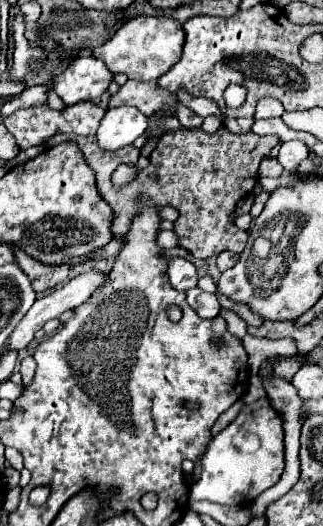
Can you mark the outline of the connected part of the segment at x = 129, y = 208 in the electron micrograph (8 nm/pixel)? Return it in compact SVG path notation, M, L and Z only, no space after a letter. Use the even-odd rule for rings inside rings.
M190 129L170 131L164 133L158 145L154 147L152 165L138 171L136 179L130 181L128 185L114 187L112 173L116 171L116 167L120 164L134 165L140 156L139 150L133 145L117 151L100 149L94 135L88 137L54 135L48 141L44 141L44 147L56 146L66 139L76 141L78 147L82 147L84 159L96 171L96 187L114 211L114 223L112 223L114 235L122 237L126 229L130 229L130 219L134 217L134 211L142 207L142 199L138 195L146 195L146 199L150 199L152 203L172 205L180 213L180 217L174 222L174 232L178 235L179 245L198 259L208 259L222 251L232 251L238 255L244 251L248 233L240 231L230 221L230 211L236 207L236 203L242 197L246 197L252 191L252 187L256 185L256 173L260 161L280 143L278 135L260 137L250 131L240 135L228 129L220 129L212 135L204 131L190 131ZM152 175L160 175L160 177L152 179Z

